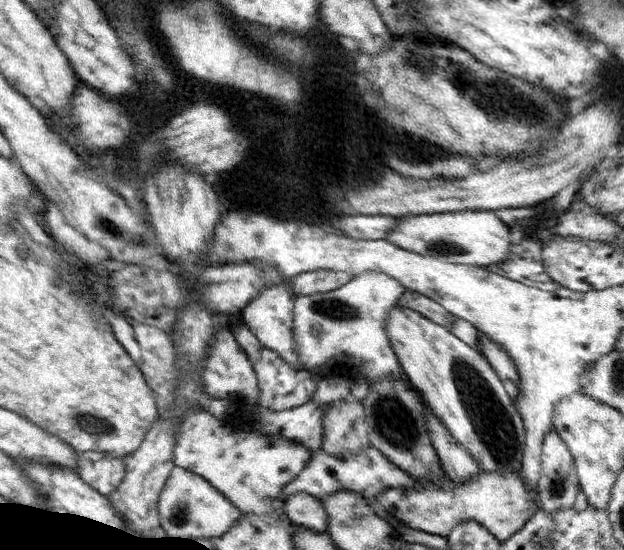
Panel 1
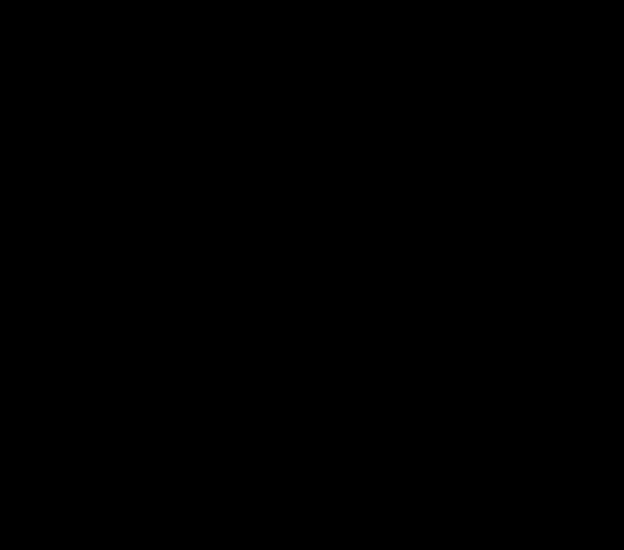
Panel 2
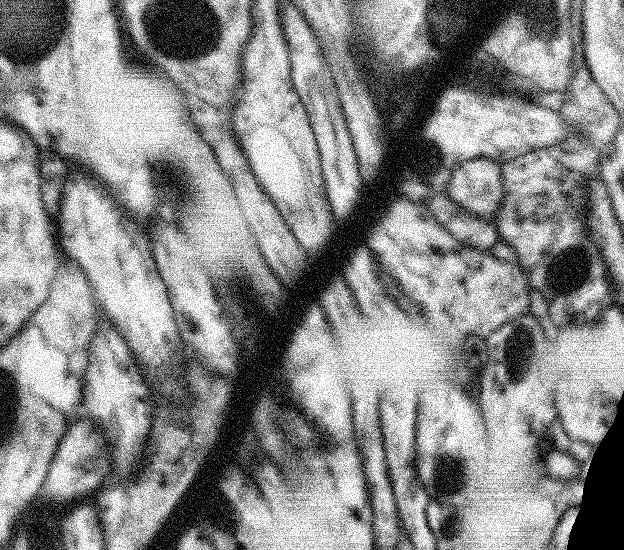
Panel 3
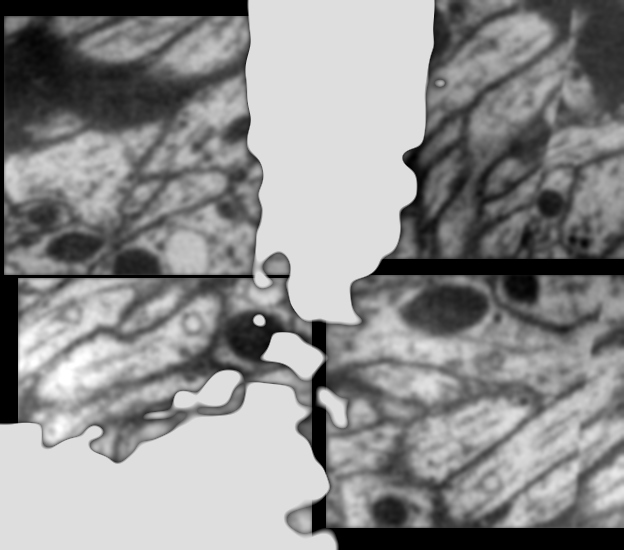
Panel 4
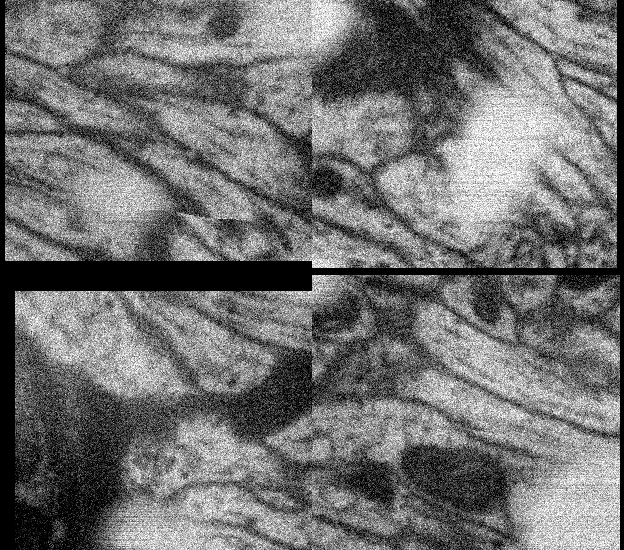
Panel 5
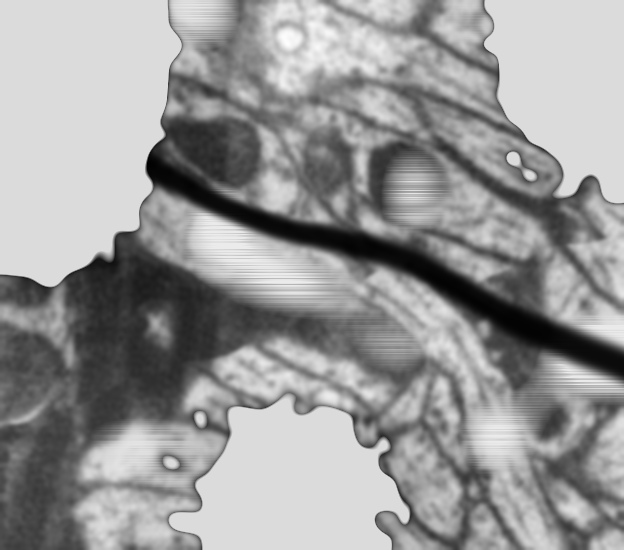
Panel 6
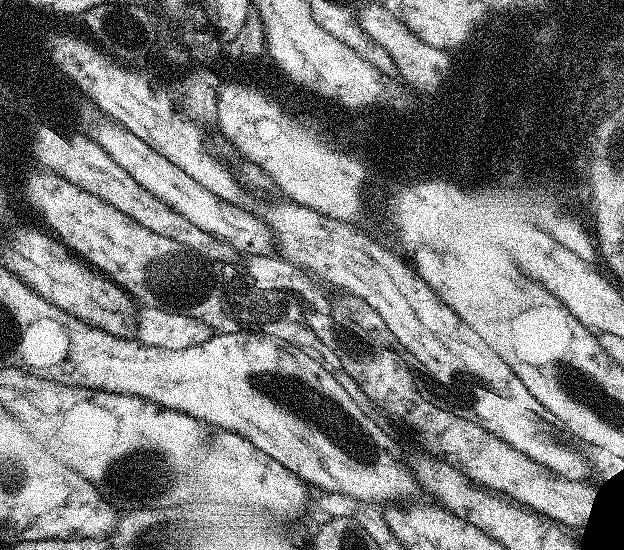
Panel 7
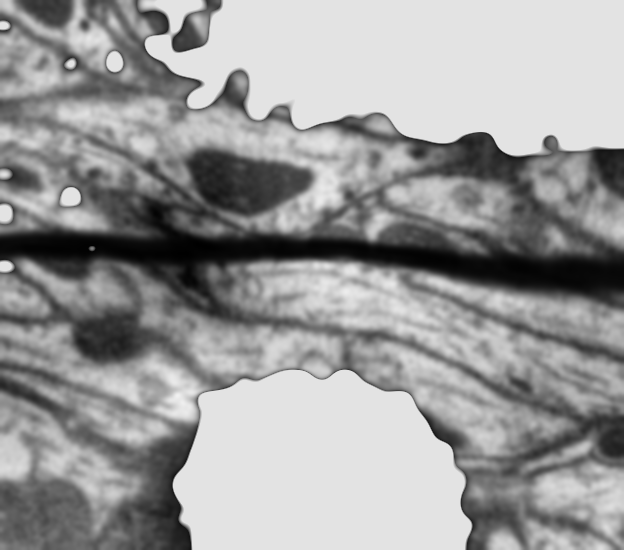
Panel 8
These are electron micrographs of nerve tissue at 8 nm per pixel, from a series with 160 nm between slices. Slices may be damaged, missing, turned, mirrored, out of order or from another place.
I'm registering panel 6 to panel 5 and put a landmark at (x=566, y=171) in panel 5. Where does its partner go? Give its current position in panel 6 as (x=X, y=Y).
(x=536, y=454)

